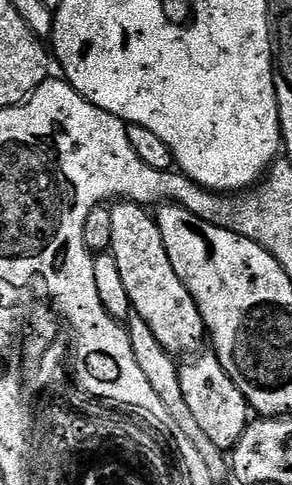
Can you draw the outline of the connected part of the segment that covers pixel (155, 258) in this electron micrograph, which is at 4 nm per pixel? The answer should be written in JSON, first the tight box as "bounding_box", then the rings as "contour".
{"bounding_box":[110,200,206,356],"contour":[[[123,200],[117,201],[111,212],[113,238],[110,253],[117,261],[131,309],[146,322],[155,339],[171,356],[188,356],[199,351],[203,347],[200,345],[206,342],[204,321],[186,284],[178,280],[170,256],[166,256],[166,244],[162,244],[162,232],[155,217],[140,203]]]}

